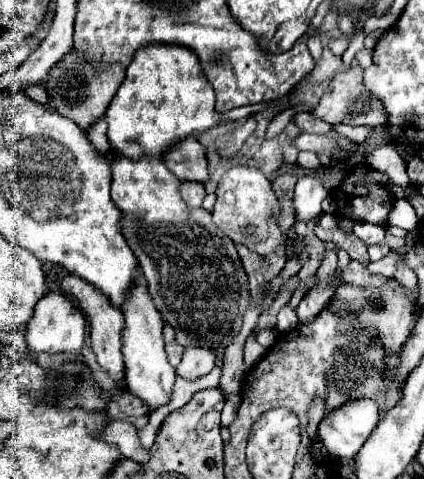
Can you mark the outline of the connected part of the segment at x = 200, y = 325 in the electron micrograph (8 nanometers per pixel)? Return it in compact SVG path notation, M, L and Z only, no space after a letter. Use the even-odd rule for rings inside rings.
M117 154L111 164L111 200L121 212L121 232L149 282L155 306L175 328L177 342L181 346L203 346L221 352L233 342L249 306L247 274L235 244L213 224L211 212L189 208L179 196L179 180L163 164L161 158L139 158L139 162L131 162L131 158Z

